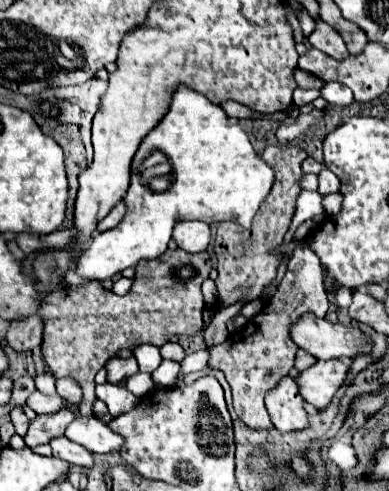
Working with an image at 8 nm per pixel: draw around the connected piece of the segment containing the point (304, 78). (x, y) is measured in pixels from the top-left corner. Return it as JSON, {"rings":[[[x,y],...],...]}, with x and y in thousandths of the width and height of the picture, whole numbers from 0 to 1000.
{"rings":[[[761,141],[756,161],[761,161],[766,177],[776,177],[776,181],[828,181],[833,177],[833,165],[823,165],[817,157],[807,157],[802,149],[776,145],[776,141]]]}

